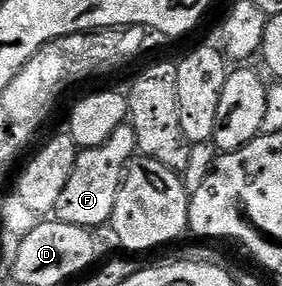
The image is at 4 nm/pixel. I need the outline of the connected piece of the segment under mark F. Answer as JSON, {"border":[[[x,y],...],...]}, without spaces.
{"border":[[[124,123],[114,131],[112,138],[108,138],[108,142],[79,151],[72,178],[68,178],[64,194],[60,194],[57,219],[63,220],[65,224],[91,230],[98,230],[101,224],[109,225],[110,215],[116,206],[116,194],[122,185],[122,172],[126,169],[126,163],[136,155],[137,147],[136,134],[129,123]]]}

